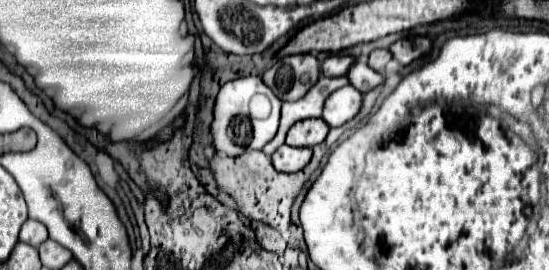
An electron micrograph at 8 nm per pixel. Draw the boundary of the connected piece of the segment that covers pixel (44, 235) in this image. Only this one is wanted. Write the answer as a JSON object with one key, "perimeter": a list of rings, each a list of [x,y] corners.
{"perimeter":[[[28,219],[20,229],[20,241],[30,243],[32,247],[38,247],[46,239],[48,239],[48,229],[40,221]]]}

